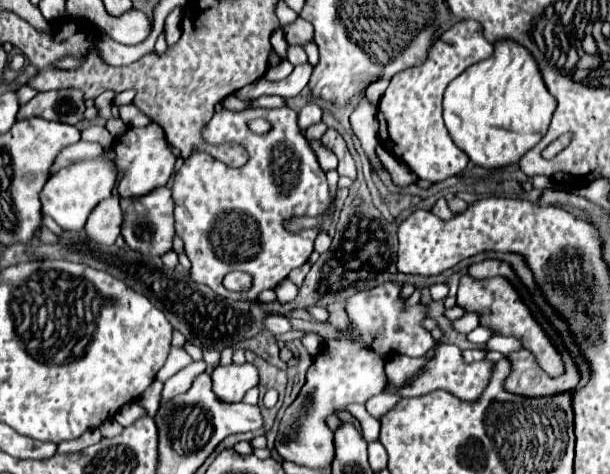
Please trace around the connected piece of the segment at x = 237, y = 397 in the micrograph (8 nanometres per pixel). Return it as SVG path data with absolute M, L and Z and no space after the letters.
M250 362L244 364L228 364L218 366L212 372L212 384L214 392L222 402L240 402L244 394L258 384L258 372L256 366Z

